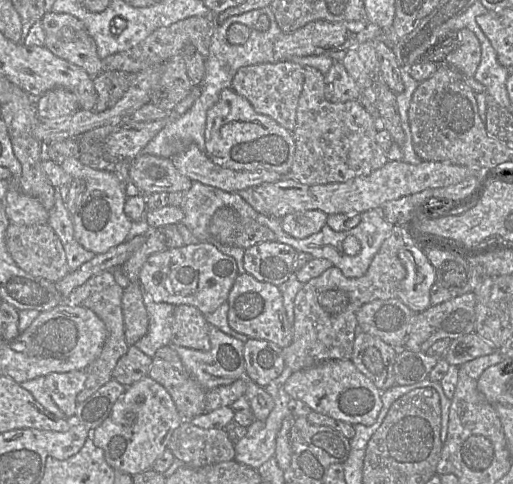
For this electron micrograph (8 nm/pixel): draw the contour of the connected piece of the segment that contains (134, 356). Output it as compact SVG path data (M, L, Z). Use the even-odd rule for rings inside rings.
M131 345L126 354L117 362L112 377L122 385L129 387L148 376L151 364L151 357L143 353L135 345Z

